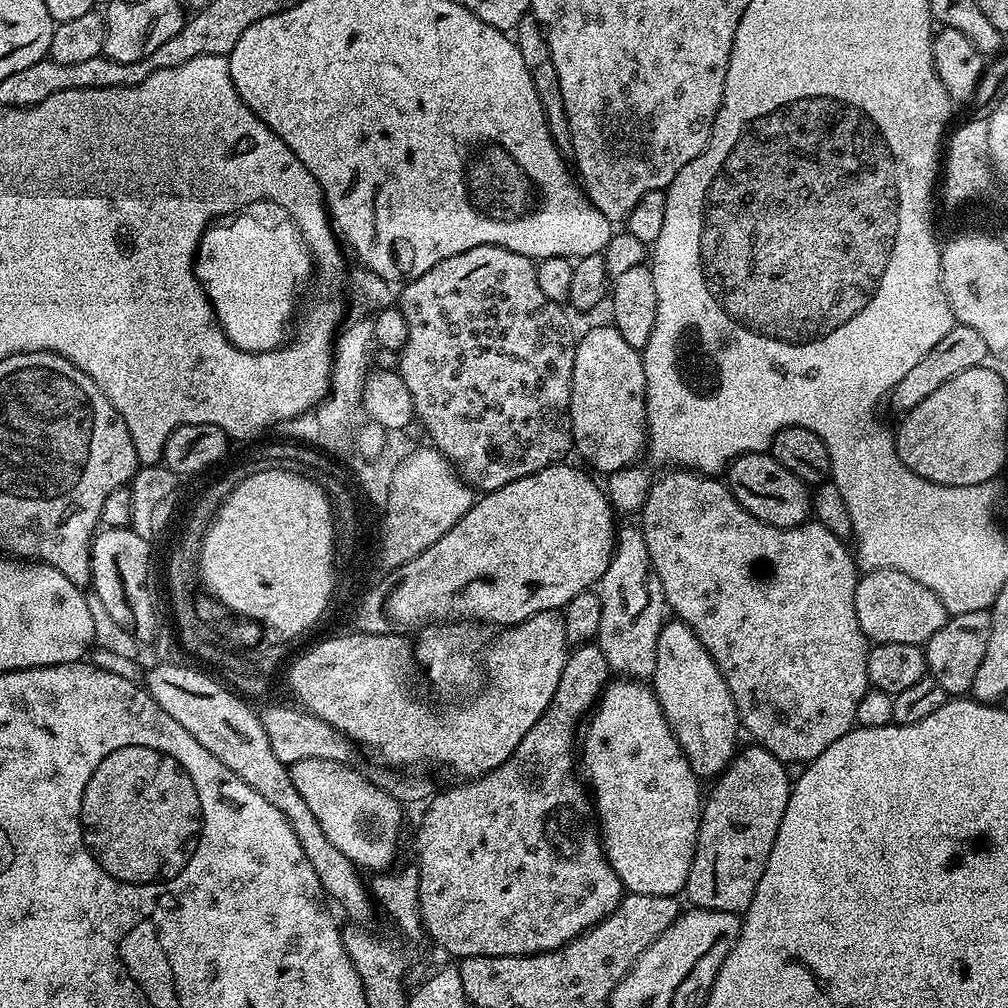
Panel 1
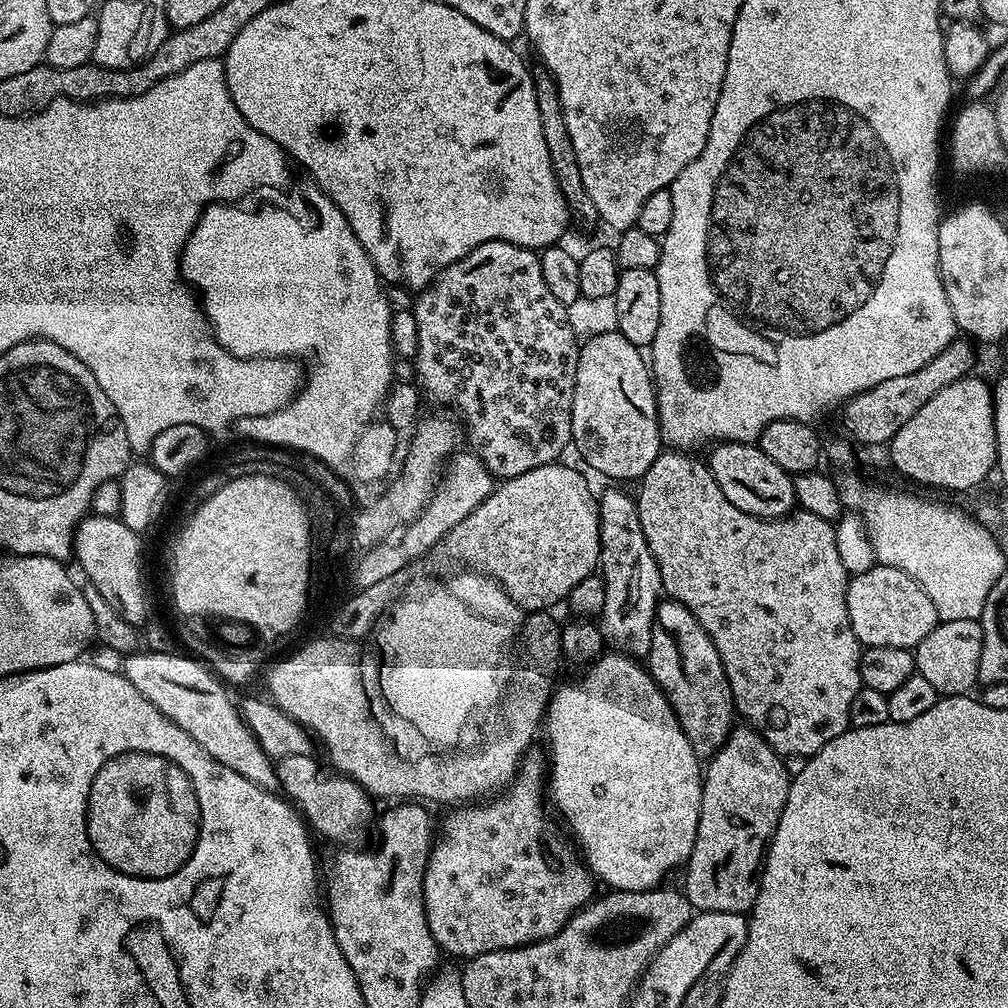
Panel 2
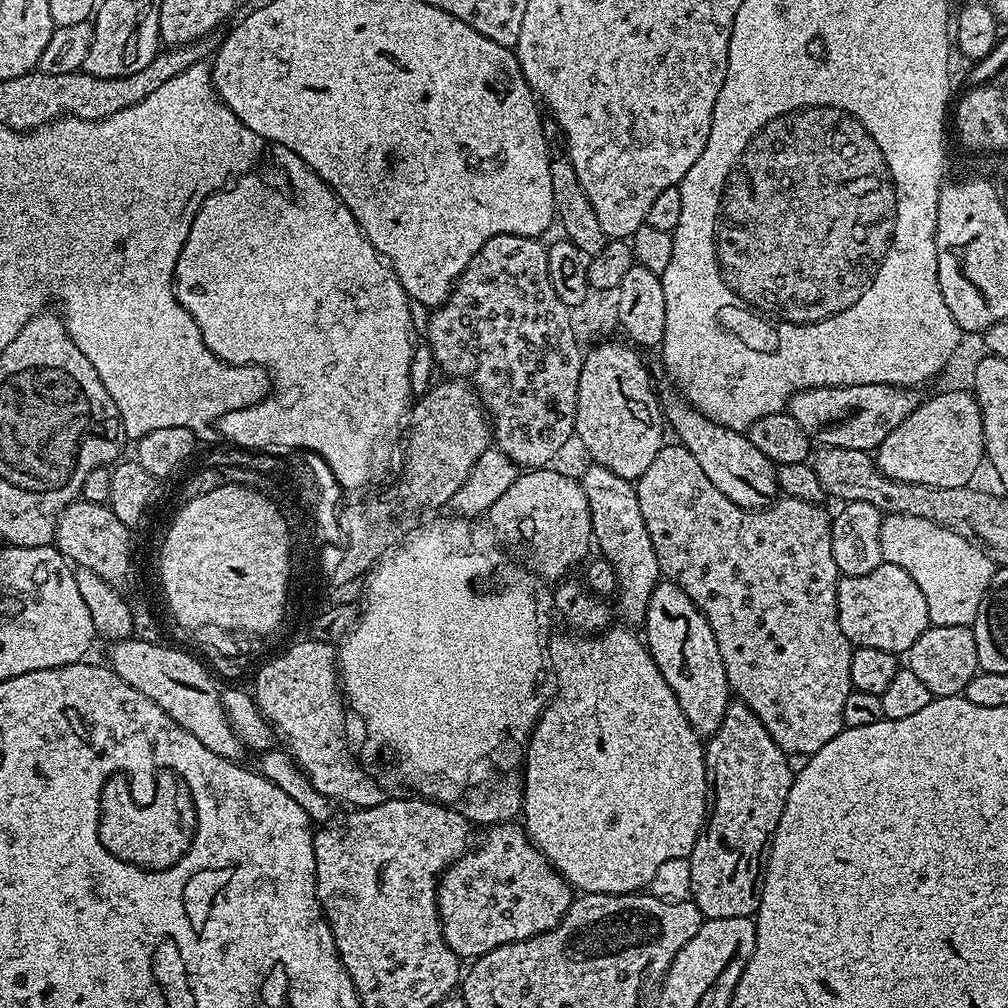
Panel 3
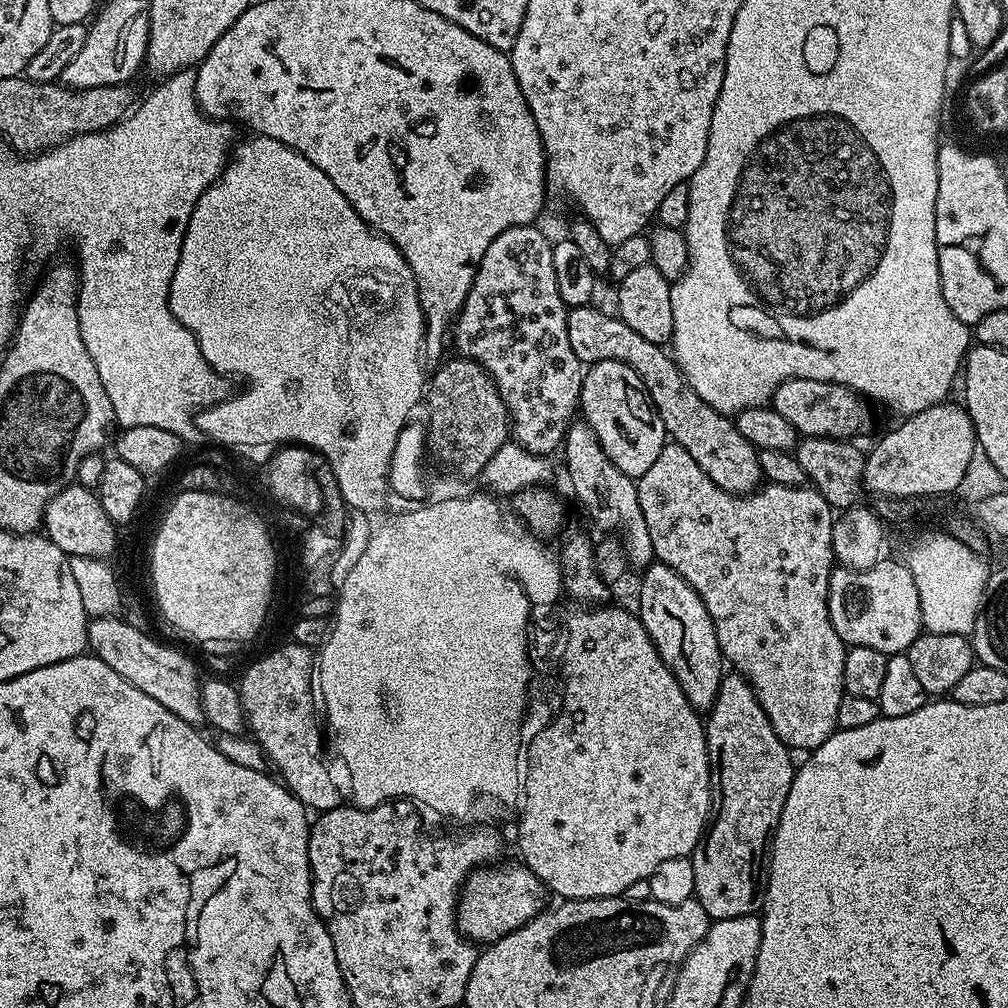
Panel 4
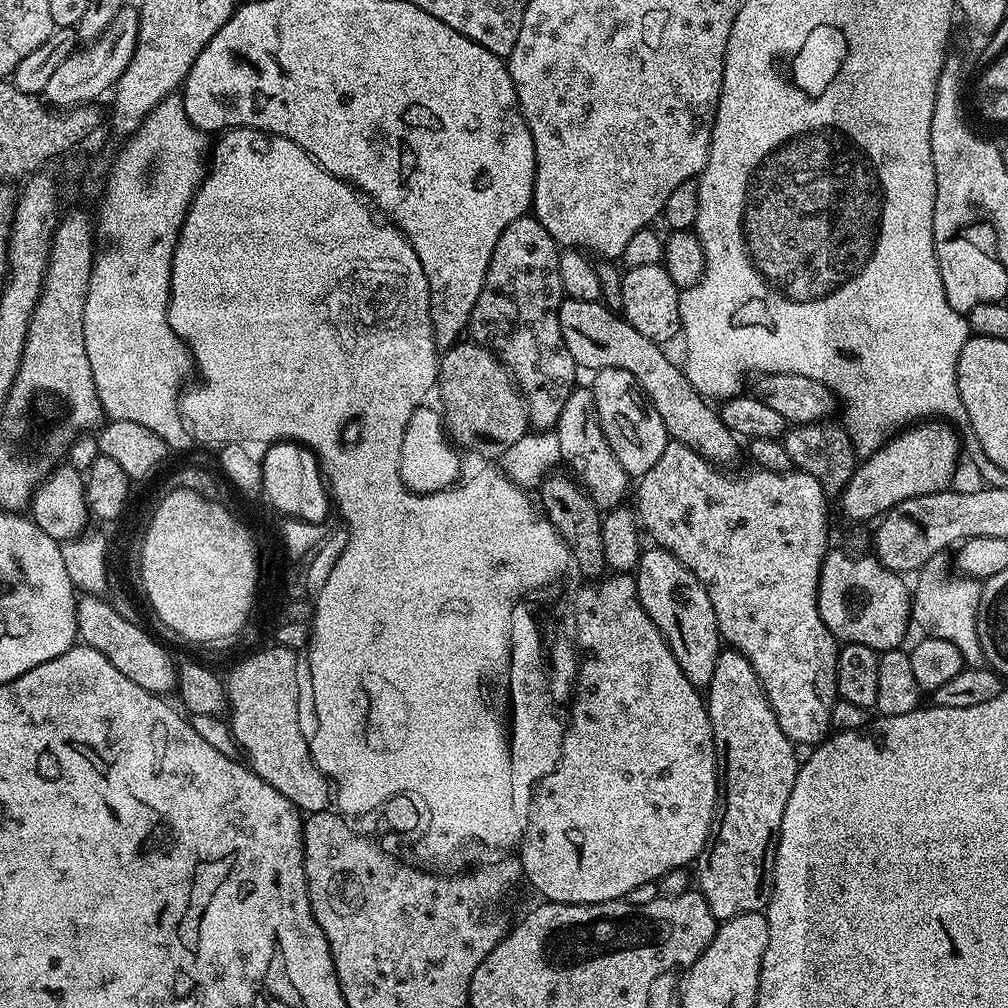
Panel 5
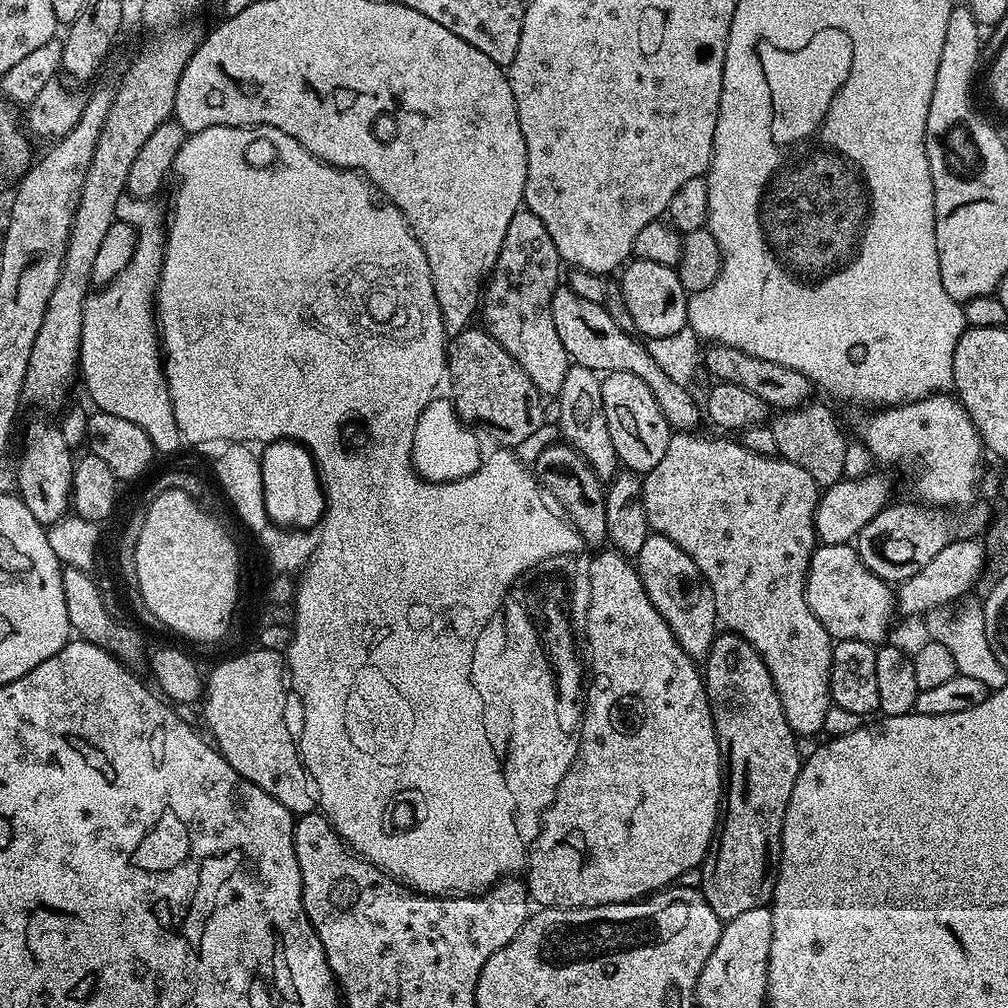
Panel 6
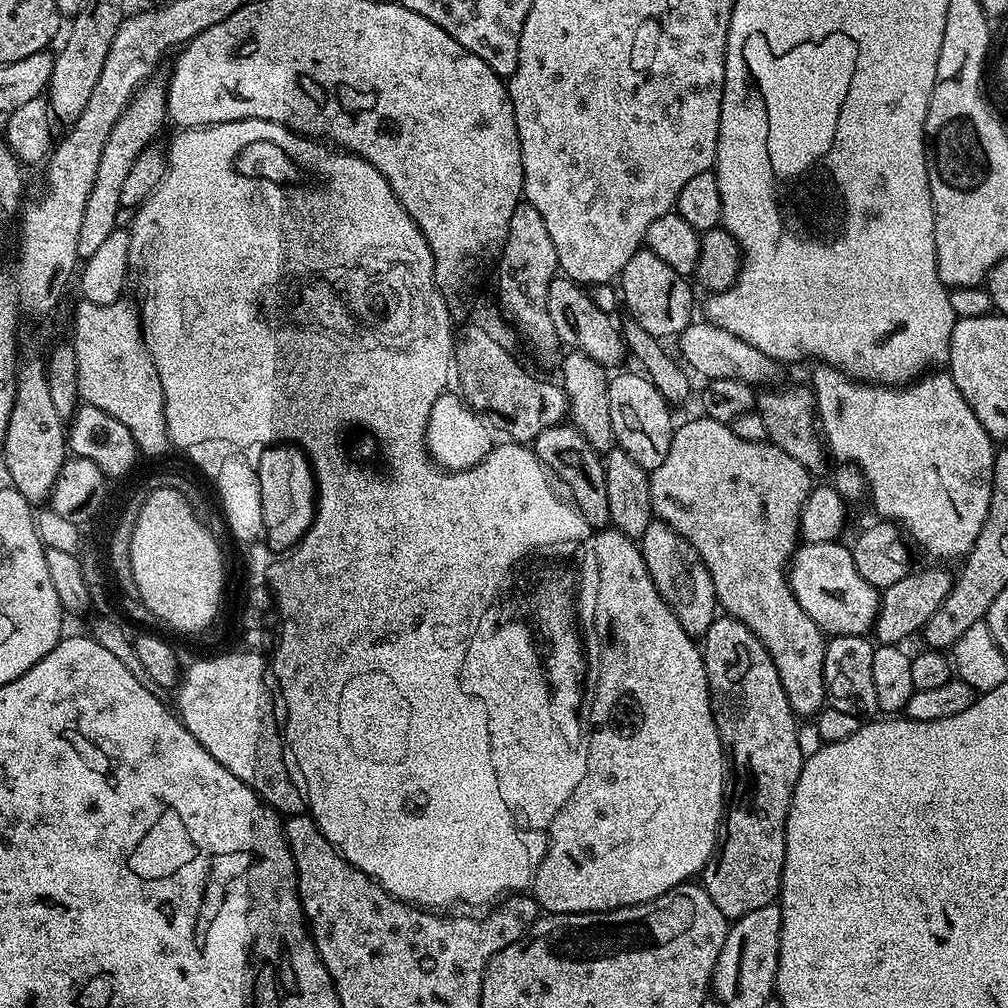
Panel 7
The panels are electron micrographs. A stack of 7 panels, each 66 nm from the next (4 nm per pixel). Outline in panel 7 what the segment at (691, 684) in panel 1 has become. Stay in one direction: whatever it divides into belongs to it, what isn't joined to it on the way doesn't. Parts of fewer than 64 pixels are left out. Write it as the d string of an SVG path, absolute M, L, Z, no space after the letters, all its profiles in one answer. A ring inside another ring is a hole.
M653 519L643 532L639 545L658 594L662 594L670 610L674 610L678 622L682 622L682 630L686 630L693 638L703 637L704 631L718 615L718 601L713 578L701 556L686 538L682 538L668 523L657 519Z

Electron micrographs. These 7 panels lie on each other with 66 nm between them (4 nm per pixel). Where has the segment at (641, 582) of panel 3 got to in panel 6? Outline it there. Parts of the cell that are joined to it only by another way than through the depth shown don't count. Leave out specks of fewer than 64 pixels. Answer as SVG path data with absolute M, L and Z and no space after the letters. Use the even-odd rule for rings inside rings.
M572 364L566 374L566 382L562 382L562 390L558 397L560 403L559 435L563 443L572 445L582 458L596 472L601 480L607 482L616 475L621 467L618 454L614 450L614 441L610 438L610 426L606 426L606 410L602 410L601 377L589 368L580 364Z

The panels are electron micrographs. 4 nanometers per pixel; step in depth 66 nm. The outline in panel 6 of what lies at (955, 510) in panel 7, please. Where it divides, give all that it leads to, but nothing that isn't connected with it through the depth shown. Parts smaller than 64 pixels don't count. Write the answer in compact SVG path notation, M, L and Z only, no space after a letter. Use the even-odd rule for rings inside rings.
M955 395L925 396L909 404L885 406L869 416L872 417L864 424L862 443L869 448L873 461L917 464L920 469L916 472L916 492L925 505L968 506L977 499L980 463L986 457L986 449L980 431Z

